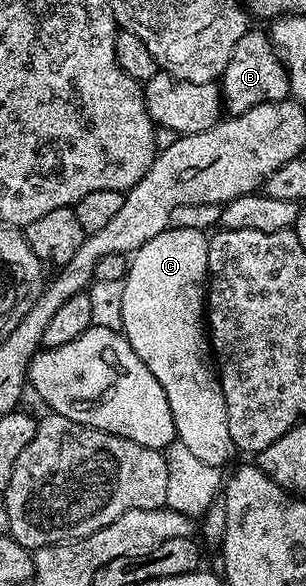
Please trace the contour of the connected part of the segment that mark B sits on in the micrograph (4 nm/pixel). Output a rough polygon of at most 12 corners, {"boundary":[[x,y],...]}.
{"boundary":[[269,32],[232,47],[220,88],[225,112],[290,97]]}

